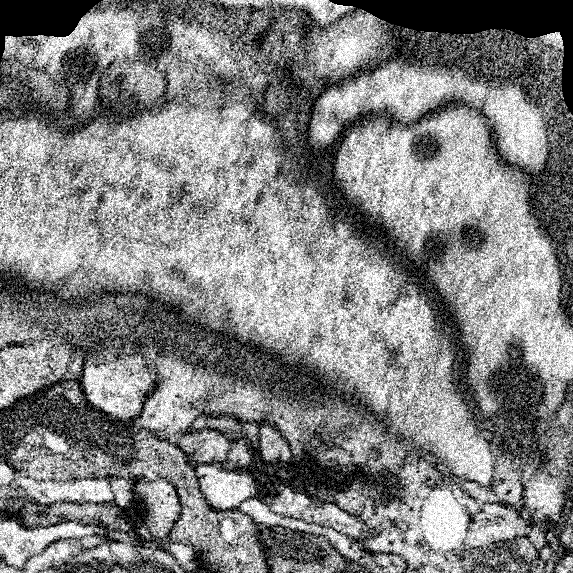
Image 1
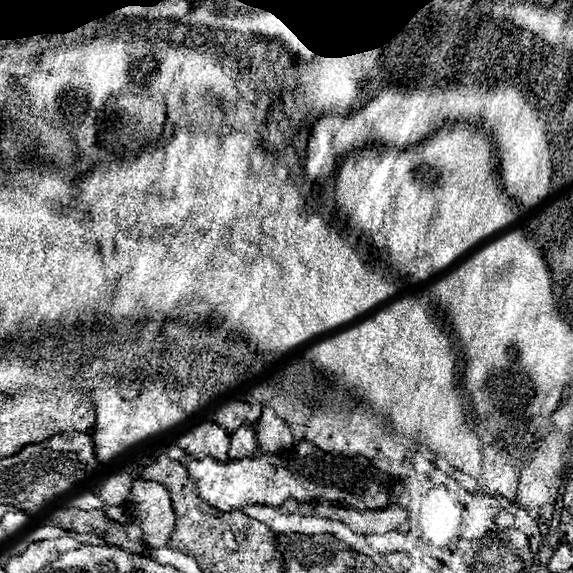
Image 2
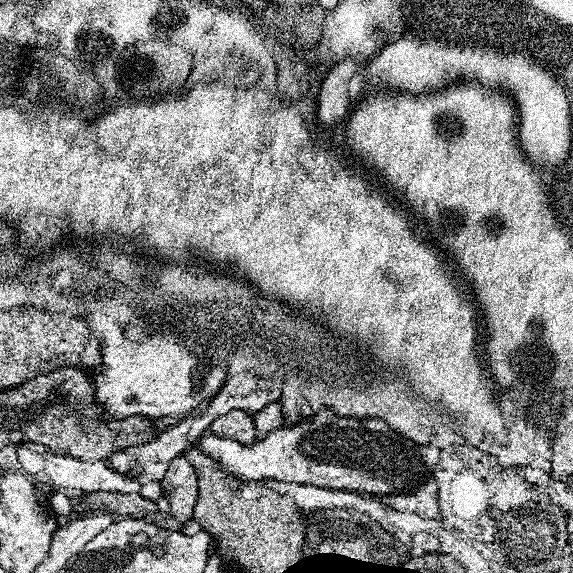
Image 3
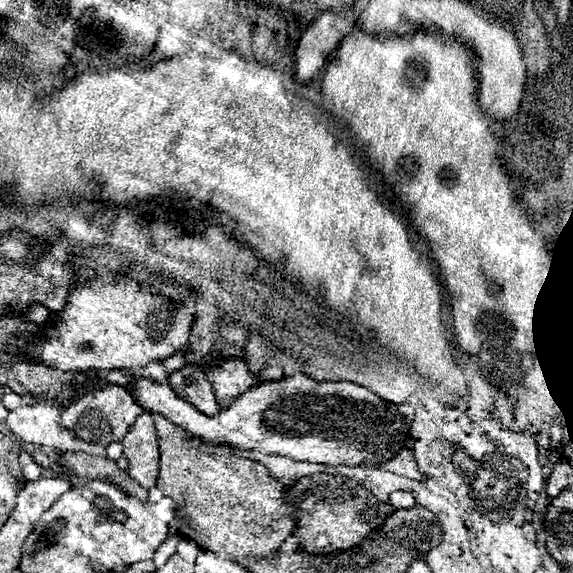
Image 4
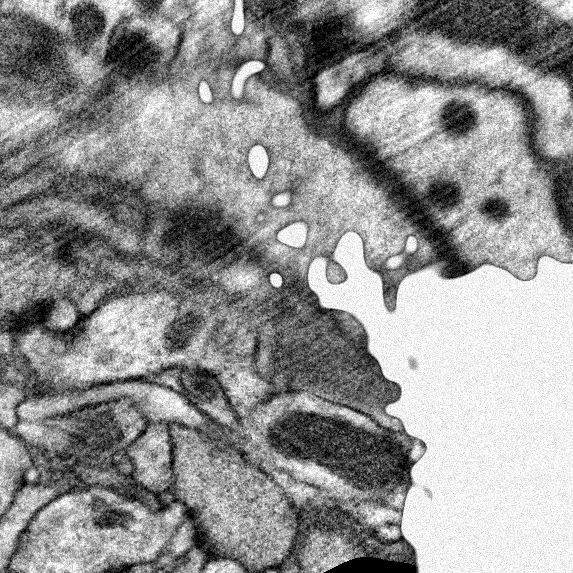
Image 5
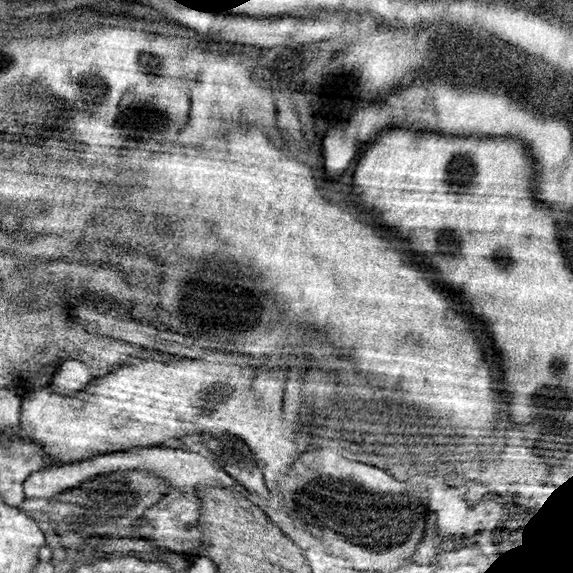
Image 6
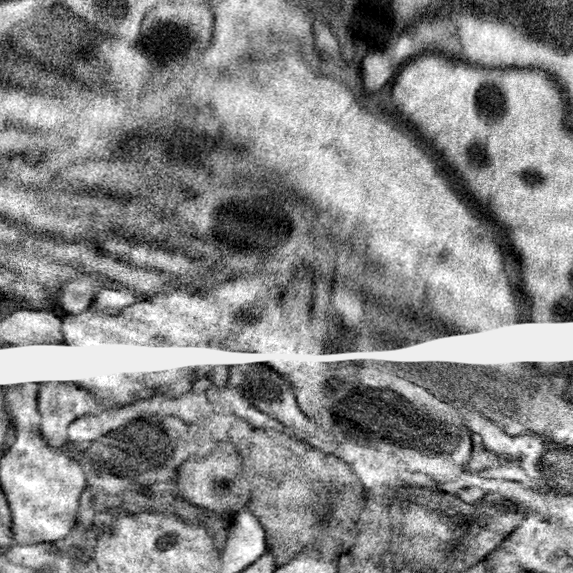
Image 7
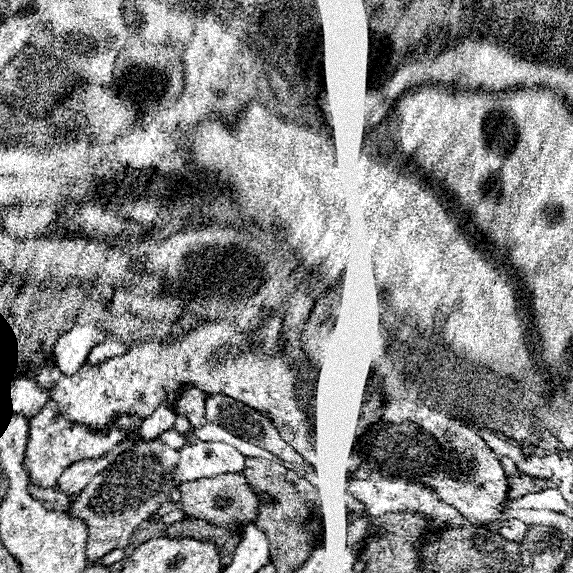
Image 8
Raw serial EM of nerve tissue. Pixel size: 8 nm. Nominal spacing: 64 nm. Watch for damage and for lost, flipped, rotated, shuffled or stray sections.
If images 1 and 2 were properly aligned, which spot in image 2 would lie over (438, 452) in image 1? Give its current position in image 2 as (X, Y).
(435, 450)

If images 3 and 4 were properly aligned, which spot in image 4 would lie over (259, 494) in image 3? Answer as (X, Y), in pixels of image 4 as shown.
(220, 462)

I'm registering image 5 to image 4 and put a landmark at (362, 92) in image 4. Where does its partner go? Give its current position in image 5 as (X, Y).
(389, 128)

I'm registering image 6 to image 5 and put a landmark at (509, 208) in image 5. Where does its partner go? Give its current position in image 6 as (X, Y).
(513, 255)

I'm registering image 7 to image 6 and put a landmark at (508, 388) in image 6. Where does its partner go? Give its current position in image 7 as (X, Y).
(527, 299)

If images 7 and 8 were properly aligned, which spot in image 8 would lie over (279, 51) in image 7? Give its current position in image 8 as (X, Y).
(240, 93)

